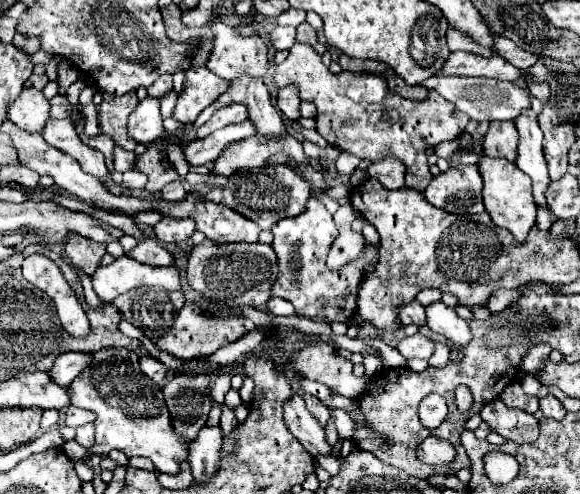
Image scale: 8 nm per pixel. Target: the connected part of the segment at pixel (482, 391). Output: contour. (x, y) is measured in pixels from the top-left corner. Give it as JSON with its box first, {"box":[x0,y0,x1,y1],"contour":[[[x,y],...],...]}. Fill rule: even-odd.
{"box":[354,312,558,478],"contour":[[[500,312],[500,314],[492,314],[492,318],[488,322],[480,322],[480,320],[472,320],[470,322],[470,328],[472,328],[472,342],[468,344],[466,350],[460,350],[464,354],[464,358],[460,362],[448,362],[446,368],[428,368],[424,372],[412,372],[408,368],[404,370],[382,370],[378,372],[376,376],[372,376],[368,380],[368,388],[364,392],[364,396],[360,396],[358,400],[358,406],[366,418],[366,424],[368,428],[362,428],[362,426],[356,426],[356,434],[354,434],[354,444],[362,450],[368,450],[372,452],[378,460],[390,464],[390,466],[396,466],[412,476],[420,476],[420,478],[428,478],[430,474],[434,474],[434,468],[420,462],[416,458],[416,450],[420,446],[420,442],[426,438],[426,436],[438,436],[442,440],[448,440],[450,444],[456,444],[456,460],[452,462],[452,472],[458,472],[460,468],[466,468],[470,466],[470,458],[466,456],[464,448],[460,446],[460,432],[464,432],[464,422],[466,418],[476,412],[480,412],[480,408],[484,404],[488,404],[490,400],[498,398],[500,392],[516,378],[518,370],[520,370],[520,356],[524,356],[524,352],[532,346],[532,344],[540,344],[540,340],[550,340],[556,332],[558,332],[558,326],[554,318],[550,318],[550,314],[544,314],[544,316],[538,316],[538,322],[536,318],[530,318],[530,334],[528,336],[512,336],[512,330],[518,328],[520,324],[518,322],[518,316],[514,312]],[[540,324],[548,324],[550,330],[546,332]],[[460,384],[466,384],[474,396],[474,404],[468,412],[460,414],[460,410],[456,408],[454,404],[454,390],[456,386]],[[428,394],[442,394],[446,404],[448,404],[448,416],[446,420],[436,428],[436,430],[426,430],[422,424],[420,424],[420,418],[418,418],[418,402],[428,396]],[[384,436],[388,436],[392,440],[392,444],[384,444]]]}

